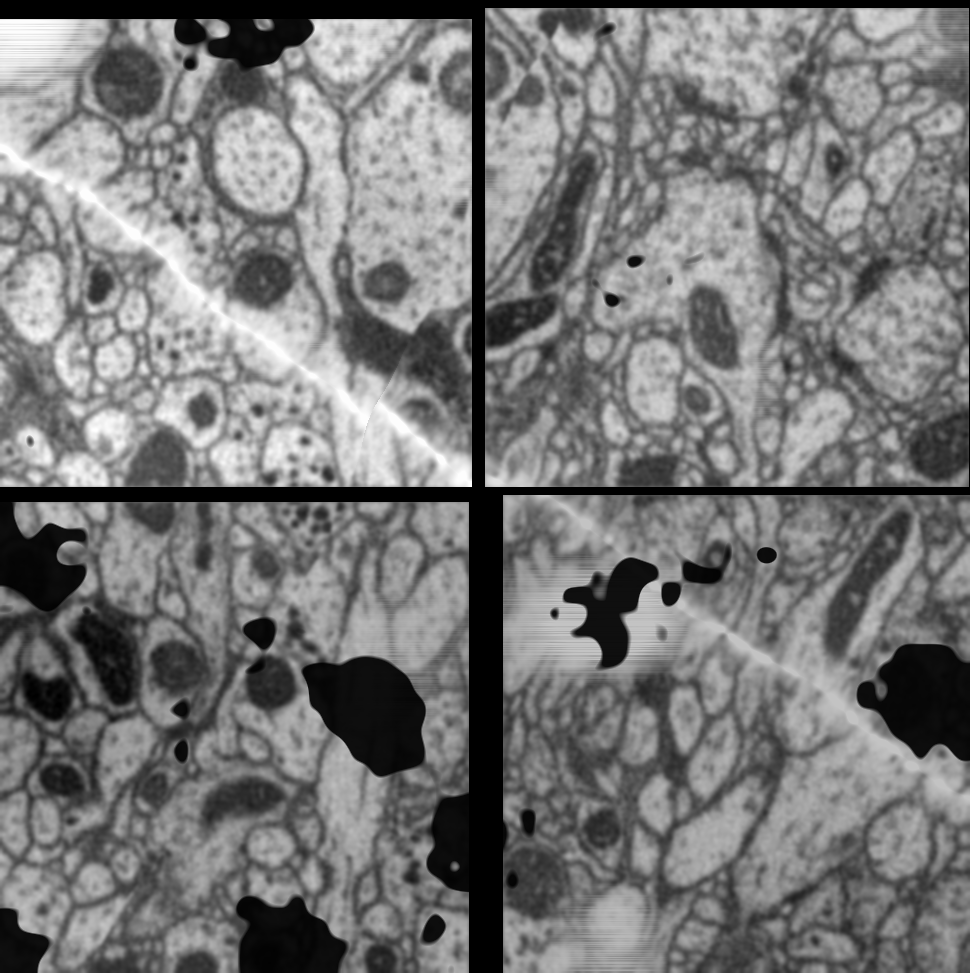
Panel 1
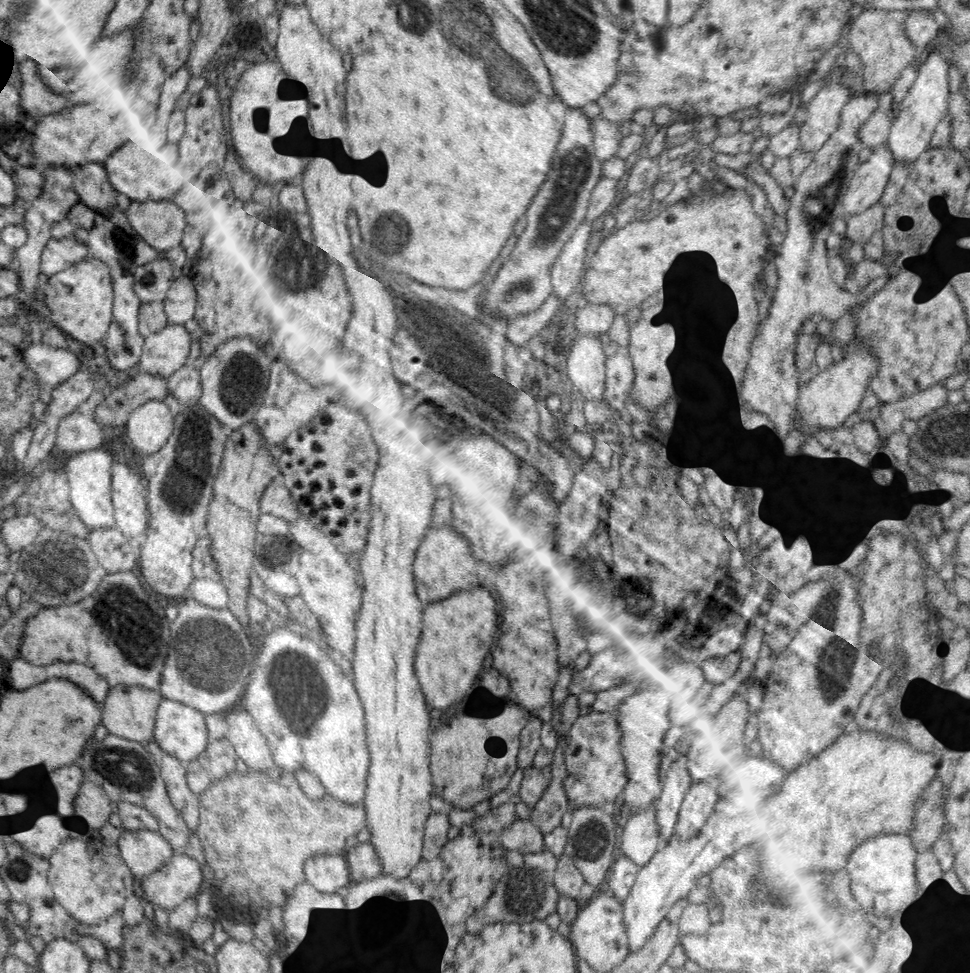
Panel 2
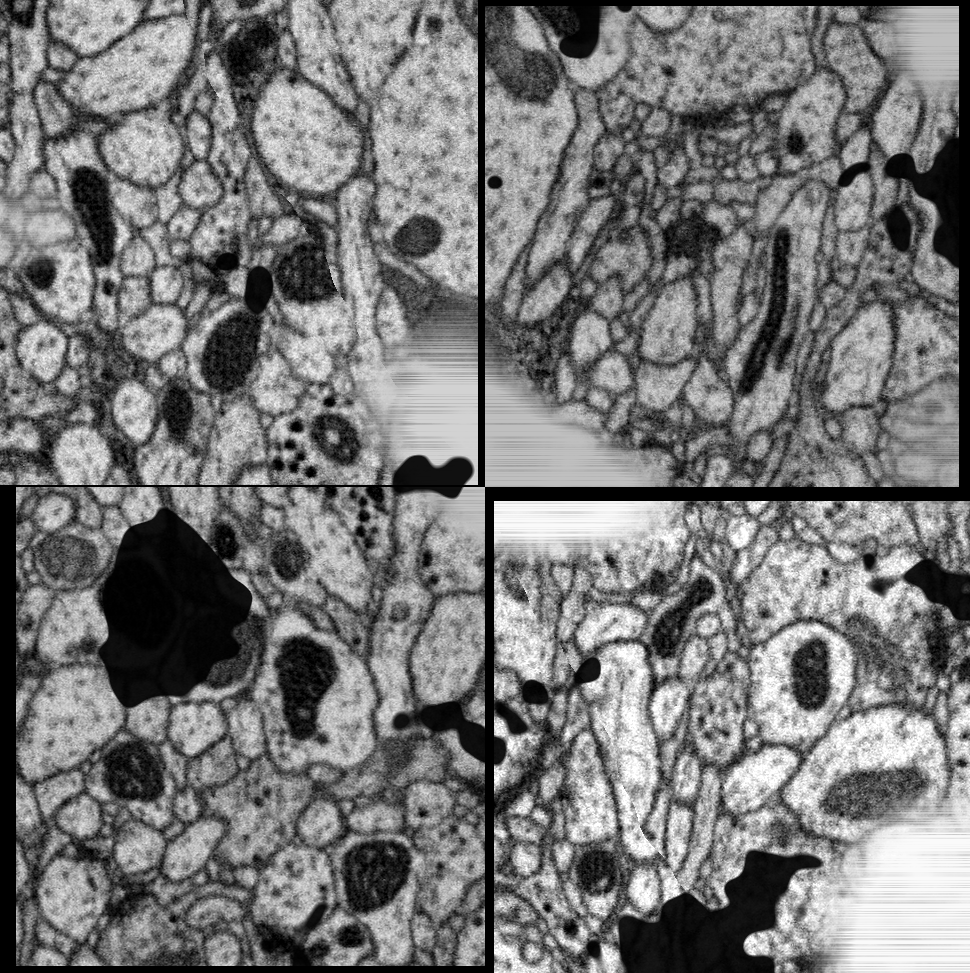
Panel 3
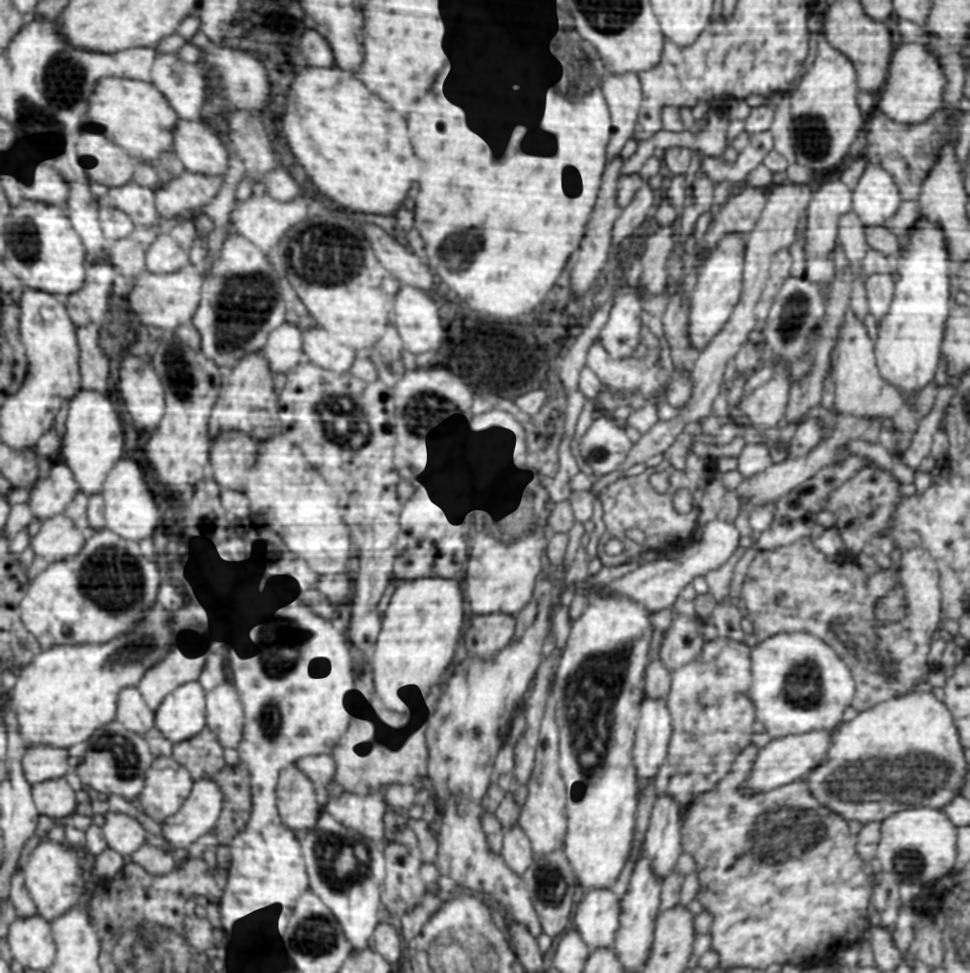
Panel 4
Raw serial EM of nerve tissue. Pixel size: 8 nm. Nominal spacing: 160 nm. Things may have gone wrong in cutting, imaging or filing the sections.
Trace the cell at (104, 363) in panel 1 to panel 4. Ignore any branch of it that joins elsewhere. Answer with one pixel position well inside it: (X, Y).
(163, 302)

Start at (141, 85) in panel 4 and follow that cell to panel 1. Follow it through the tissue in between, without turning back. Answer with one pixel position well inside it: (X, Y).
(82, 154)

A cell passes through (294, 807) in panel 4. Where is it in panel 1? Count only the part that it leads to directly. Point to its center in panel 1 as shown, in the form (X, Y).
(272, 848)

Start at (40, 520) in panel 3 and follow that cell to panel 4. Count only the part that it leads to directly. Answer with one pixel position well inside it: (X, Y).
(50, 498)

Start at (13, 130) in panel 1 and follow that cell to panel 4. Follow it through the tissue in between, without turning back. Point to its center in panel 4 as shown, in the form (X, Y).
(129, 11)

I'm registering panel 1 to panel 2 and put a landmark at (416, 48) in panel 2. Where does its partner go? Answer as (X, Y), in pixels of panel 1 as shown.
(424, 101)

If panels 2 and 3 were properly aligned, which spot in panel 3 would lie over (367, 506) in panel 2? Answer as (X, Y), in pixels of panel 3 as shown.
(379, 498)

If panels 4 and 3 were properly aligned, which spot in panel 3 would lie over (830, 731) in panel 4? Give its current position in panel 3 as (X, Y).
(831, 736)

